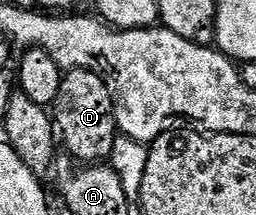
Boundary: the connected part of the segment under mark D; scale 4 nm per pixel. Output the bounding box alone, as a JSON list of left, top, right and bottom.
[52,67,118,165]

